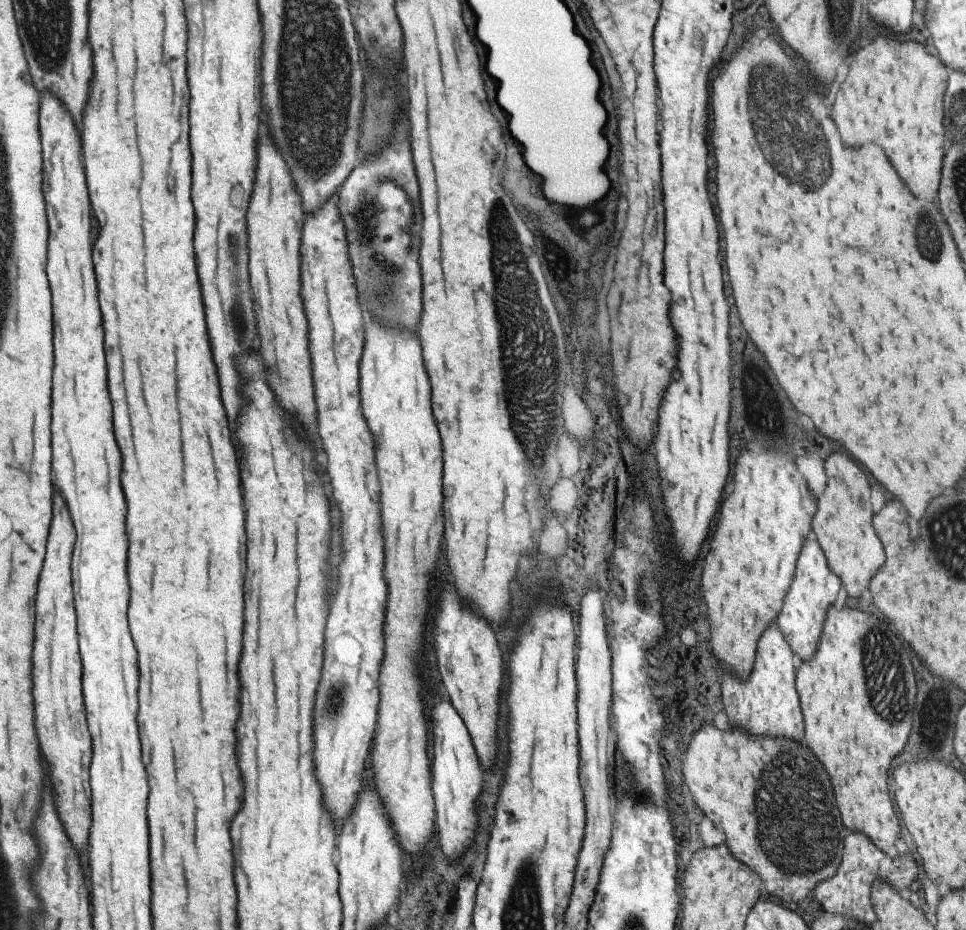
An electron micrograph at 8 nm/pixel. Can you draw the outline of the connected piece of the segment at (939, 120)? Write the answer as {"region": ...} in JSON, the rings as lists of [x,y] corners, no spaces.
{"region":[[[885,34],[869,38],[869,44],[851,56],[851,64],[839,84],[831,110],[843,144],[873,140],[883,148],[915,196],[935,196],[945,140],[942,98],[949,76],[947,68],[937,56],[927,54],[925,45],[908,39],[899,42]]]}

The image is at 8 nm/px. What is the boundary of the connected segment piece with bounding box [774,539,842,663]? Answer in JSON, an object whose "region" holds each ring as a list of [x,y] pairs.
{"region":[[[805,539],[803,548],[797,555],[791,586],[787,589],[781,610],[774,620],[779,632],[783,634],[783,638],[789,644],[796,663],[811,660],[811,656],[815,656],[827,608],[835,602],[841,587],[839,577],[831,574],[830,568],[827,568],[826,558],[823,556],[823,551],[819,548],[817,541]]]}

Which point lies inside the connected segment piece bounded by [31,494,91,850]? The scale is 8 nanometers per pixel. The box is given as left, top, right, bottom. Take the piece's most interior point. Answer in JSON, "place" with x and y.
{"place":[56,671]}

